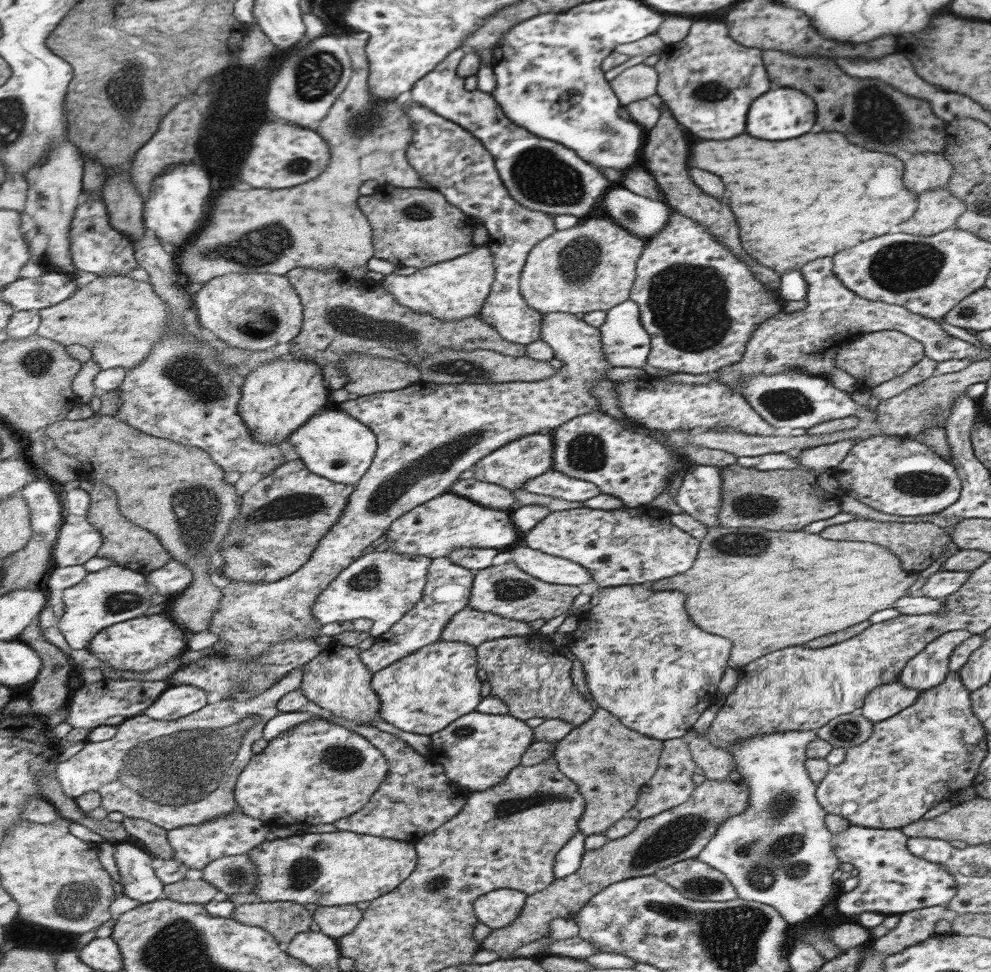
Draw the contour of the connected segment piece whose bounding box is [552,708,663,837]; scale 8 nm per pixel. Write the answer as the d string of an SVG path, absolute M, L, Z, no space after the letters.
M598 708L594 711L590 720L582 725L573 727L554 746L552 758L557 762L557 769L574 783L581 787L582 797L585 799L585 808L582 814L582 821L579 822L579 831L584 836L603 833L615 822L624 818L625 814L636 803L637 795L642 784L645 784L658 767L658 757L661 753L663 741L648 738L647 735L631 730L623 726L617 718L609 712Z

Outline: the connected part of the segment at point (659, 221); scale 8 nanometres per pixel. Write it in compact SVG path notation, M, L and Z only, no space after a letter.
M621 185L607 189L601 205L607 209L608 218L645 242L669 224L667 220L672 211L665 202L643 198Z

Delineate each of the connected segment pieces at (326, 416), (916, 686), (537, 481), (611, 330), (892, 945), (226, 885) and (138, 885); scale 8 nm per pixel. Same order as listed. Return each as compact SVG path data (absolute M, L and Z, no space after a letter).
M335 408L317 413L298 432L292 434L287 446L293 456L301 458L315 474L323 475L332 482L355 486L377 452L377 436L370 427L351 418L342 409Z
M966 630L943 632L905 662L897 681L904 688L923 691L945 681L951 651L972 634Z
M551 469L538 477L529 478L523 484L523 490L531 494L562 498L569 502L585 502L600 493L599 487L591 482L569 478L559 471L551 472Z
M630 298L605 311L606 320L599 328L601 348L604 358L610 366L627 366L627 368L646 368L647 355L650 351L649 334L645 332L639 320L638 306Z
M943 905L901 913L897 924L887 934L876 938L871 946L885 956L895 954L935 934L935 923L953 916L955 914L948 912Z
M248 854L225 856L208 864L202 878L216 886L221 897L254 892L258 881L256 864Z
M126 842L116 844L115 858L120 872L123 892L141 903L167 899L163 881L157 876L154 856Z

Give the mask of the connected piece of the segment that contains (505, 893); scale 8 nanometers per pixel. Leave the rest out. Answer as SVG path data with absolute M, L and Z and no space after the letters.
M497 889L479 896L474 901L474 909L479 922L490 929L509 925L521 915L526 894L513 889Z

